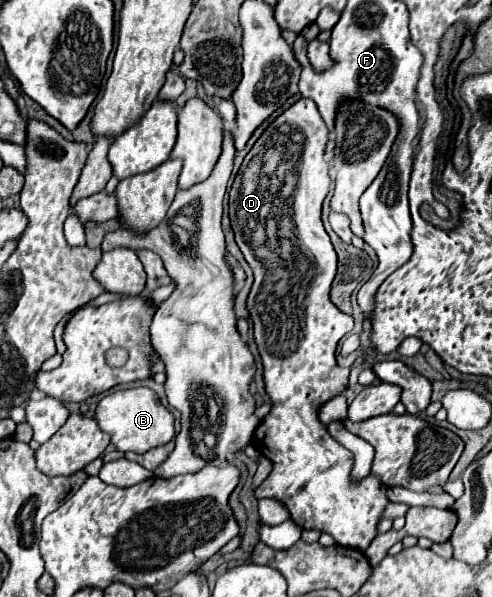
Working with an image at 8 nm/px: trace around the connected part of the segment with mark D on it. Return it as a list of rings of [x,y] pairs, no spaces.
[[[298,99],[290,109],[286,109],[264,133],[262,137],[254,143],[254,147],[250,149],[250,153],[246,155],[236,179],[234,179],[234,185],[230,189],[230,223],[232,223],[232,231],[236,235],[236,243],[240,247],[240,251],[244,253],[244,259],[248,261],[248,265],[252,267],[254,271],[254,285],[252,285],[252,291],[248,295],[248,311],[250,311],[250,317],[252,317],[252,323],[254,323],[254,339],[256,339],[256,345],[258,345],[258,353],[262,357],[262,363],[264,363],[264,381],[266,381],[266,393],[270,395],[272,399],[272,411],[262,419],[260,427],[256,429],[256,435],[254,435],[254,449],[258,449],[258,453],[266,455],[274,467],[270,471],[270,475],[256,487],[254,495],[258,499],[278,499],[280,503],[286,505],[288,513],[290,513],[290,519],[294,519],[294,523],[302,529],[316,529],[316,531],[324,531],[324,533],[330,533],[334,537],[334,541],[342,547],[350,547],[350,549],[360,549],[360,551],[366,551],[370,541],[376,537],[376,531],[378,531],[378,521],[382,519],[382,513],[388,505],[388,499],[386,499],[386,487],[382,485],[382,481],[378,479],[362,479],[362,481],[354,481],[350,479],[350,473],[352,473],[352,465],[354,465],[354,455],[342,447],[338,441],[334,441],[330,437],[330,433],[326,431],[326,425],[320,423],[318,419],[318,407],[322,403],[326,403],[328,399],[332,399],[334,395],[340,395],[346,385],[348,385],[348,371],[350,369],[342,369],[338,367],[336,363],[336,347],[338,347],[338,341],[348,335],[354,327],[354,319],[352,315],[344,315],[332,301],[330,301],[330,287],[332,287],[332,281],[334,281],[334,275],[336,275],[336,251],[330,243],[330,237],[328,233],[324,231],[324,225],[322,225],[322,219],[320,219],[320,211],[322,211],[322,201],[324,197],[328,195],[328,189],[330,189],[330,175],[328,175],[328,163],[324,161],[324,149],[326,149],[326,143],[328,143],[328,129],[326,129],[326,123],[322,121],[322,115],[318,115],[318,107],[314,105],[314,101],[310,99]]]

